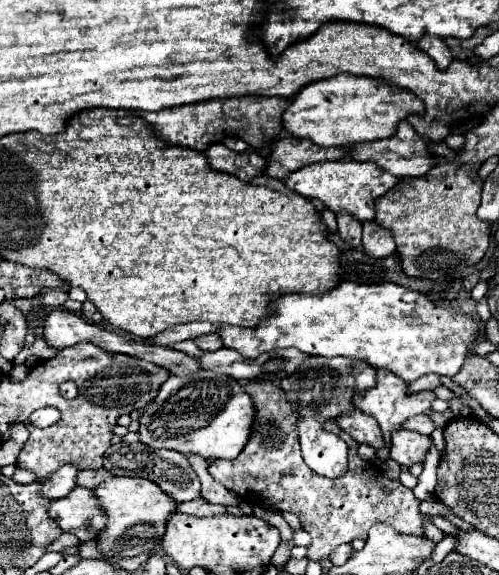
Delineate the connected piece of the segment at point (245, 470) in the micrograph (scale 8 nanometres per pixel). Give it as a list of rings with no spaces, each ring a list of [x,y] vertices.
[[[250,381],[244,389],[248,395],[252,395],[260,417],[256,415],[252,435],[244,451],[232,461],[214,461],[210,465],[210,475],[246,501],[262,503],[276,511],[296,513],[312,537],[308,559],[330,559],[330,553],[338,545],[354,539],[366,539],[368,529],[374,523],[392,525],[398,533],[424,533],[419,511],[420,499],[416,499],[412,489],[404,487],[400,481],[392,481],[382,473],[376,473],[378,467],[372,467],[370,461],[362,461],[356,453],[358,441],[348,437],[348,433],[344,437],[348,443],[348,473],[340,479],[322,477],[308,469],[300,455],[296,413],[288,405],[284,391],[270,381]]]

